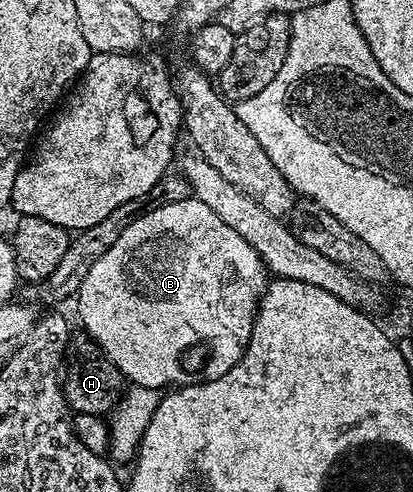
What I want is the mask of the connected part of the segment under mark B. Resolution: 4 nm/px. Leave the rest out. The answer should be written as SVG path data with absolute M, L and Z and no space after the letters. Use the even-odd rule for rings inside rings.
M189 197L161 203L151 209L153 211L145 210L140 214L128 226L126 233L122 233L122 237L118 237L118 241L114 241L114 245L110 245L94 265L90 265L86 281L82 281L74 296L80 323L85 327L81 328L97 347L102 348L121 376L137 387L164 389L179 384L184 375L179 359L199 343L208 347L212 354L212 360L201 369L199 378L222 377L222 373L234 369L250 341L256 310L260 307L264 288L270 282L269 272L254 245L230 229L230 225L226 225L210 205Z

